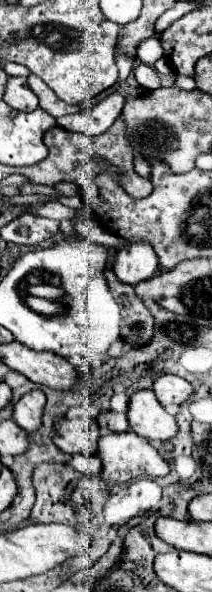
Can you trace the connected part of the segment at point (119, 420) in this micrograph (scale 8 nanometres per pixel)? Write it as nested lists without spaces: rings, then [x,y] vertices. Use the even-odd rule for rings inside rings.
[[[102,412],[98,416],[98,426],[104,432],[128,432],[130,424],[128,424],[128,416],[126,414],[118,414],[118,412]]]

